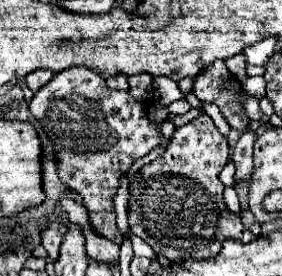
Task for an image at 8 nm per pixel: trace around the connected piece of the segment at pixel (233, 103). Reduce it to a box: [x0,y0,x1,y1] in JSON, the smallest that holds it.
[194,61,250,131]

